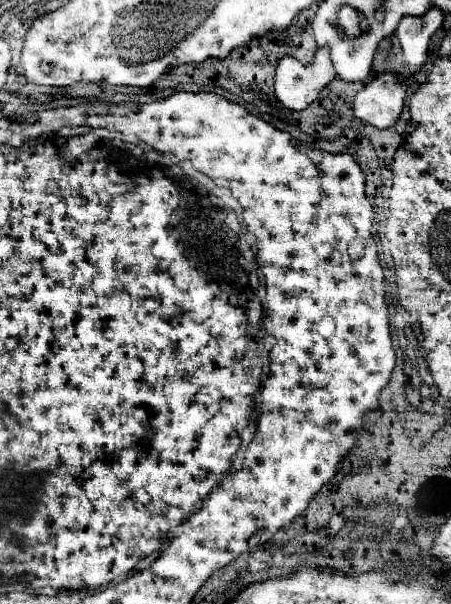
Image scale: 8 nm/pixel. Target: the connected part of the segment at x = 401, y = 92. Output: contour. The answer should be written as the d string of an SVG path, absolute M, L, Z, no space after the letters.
M382 74L366 84L354 98L354 116L384 130L400 118L406 96L404 76Z

